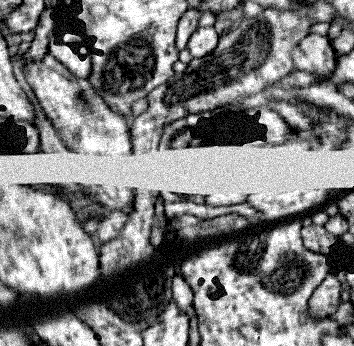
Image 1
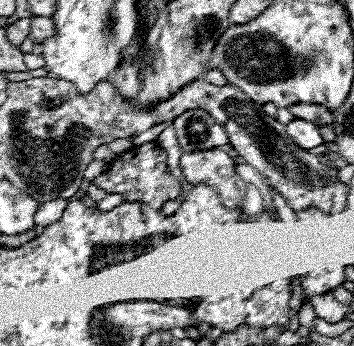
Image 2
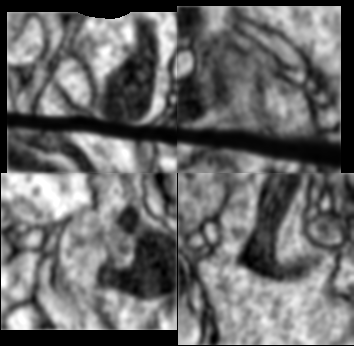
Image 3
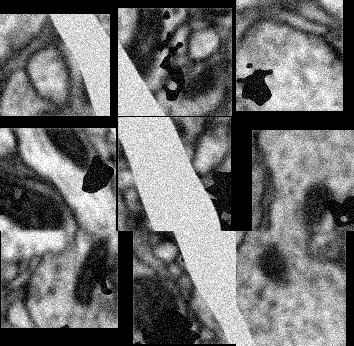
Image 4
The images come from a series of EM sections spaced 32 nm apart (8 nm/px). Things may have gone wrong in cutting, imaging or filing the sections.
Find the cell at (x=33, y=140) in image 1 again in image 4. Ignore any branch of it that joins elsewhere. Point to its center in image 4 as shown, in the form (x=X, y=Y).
(x=4, y=141)

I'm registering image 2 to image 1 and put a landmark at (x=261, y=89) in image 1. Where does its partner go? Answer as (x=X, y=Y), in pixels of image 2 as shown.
(x=266, y=185)

